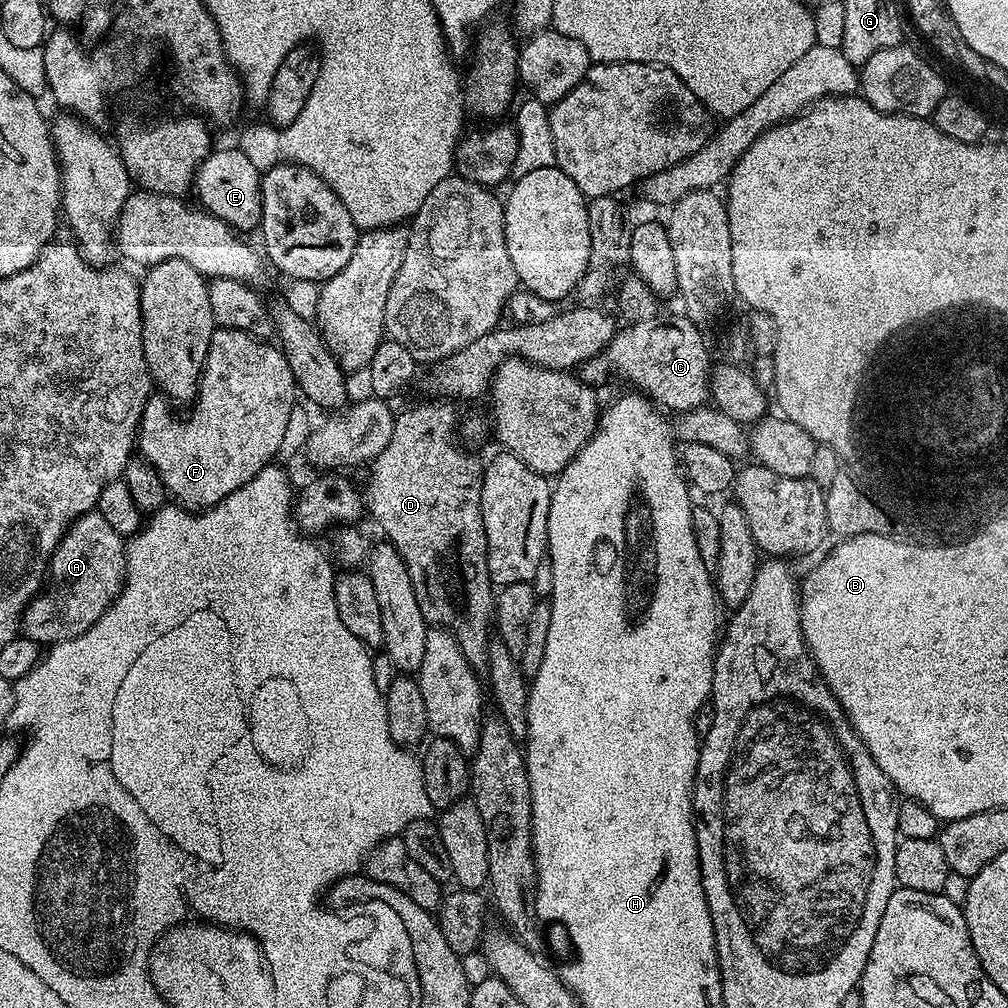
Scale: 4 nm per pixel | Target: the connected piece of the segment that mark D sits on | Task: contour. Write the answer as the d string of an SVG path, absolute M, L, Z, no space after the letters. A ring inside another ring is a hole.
M428 398L421 404L412 404L409 408L404 408L401 412L395 413L394 434L390 438L390 446L374 458L367 469L368 481L362 484L362 499L366 505L367 515L372 515L372 520L384 531L383 539L387 543L394 545L402 562L406 564L406 570L410 572L410 586L414 586L414 594L418 597L418 607L421 608L424 620L430 626L435 626L440 630L447 630L458 642L464 657L472 663L472 667L480 670L488 663L488 641L490 639L490 629L494 624L494 585L490 578L488 569L488 543L486 542L486 530L482 522L482 482L484 481L484 470L481 461L476 461L471 456L469 449L458 439L458 416L456 420L455 403L444 398Z

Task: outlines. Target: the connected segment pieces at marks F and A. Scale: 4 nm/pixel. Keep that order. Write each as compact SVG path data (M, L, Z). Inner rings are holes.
M217 327L210 338L210 350L200 376L200 390L191 409L192 417L185 422L181 432L160 432L161 397L156 394L149 396L140 419L138 452L158 470L165 493L177 505L188 510L210 509L222 502L222 498L234 494L234 490L246 486L246 482L253 480L264 467L277 459L290 410L298 404L298 389L283 351L275 343L268 343L272 342L265 342L242 330Z
M85 512L72 523L54 550L47 571L50 583L32 597L24 610L23 635L37 646L51 646L86 634L86 630L90 630L90 626L94 626L94 622L98 622L98 618L102 618L102 614L106 614L108 607L120 597L127 571L125 537L120 536L100 512Z

